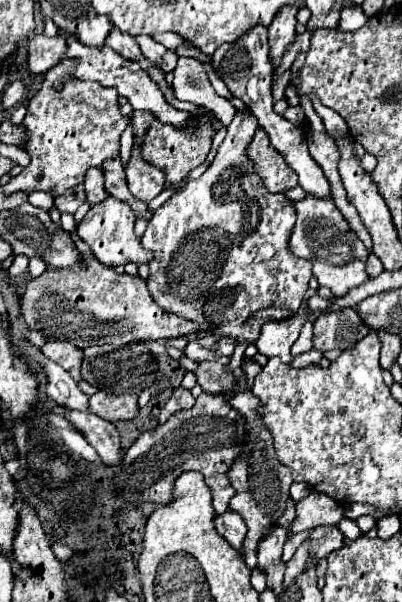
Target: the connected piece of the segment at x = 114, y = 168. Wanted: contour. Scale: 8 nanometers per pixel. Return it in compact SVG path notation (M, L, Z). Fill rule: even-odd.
M117 154L117 158L111 158L109 162L105 162L103 174L105 174L105 192L115 196L117 200L127 202L135 210L137 218L147 218L147 204L137 202L137 198L133 198L133 194L129 194L129 186L125 182L123 162L121 162L119 154Z

